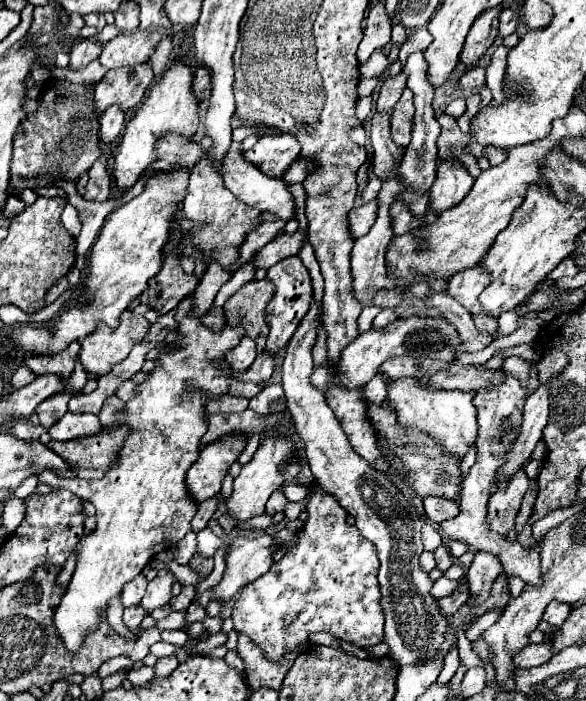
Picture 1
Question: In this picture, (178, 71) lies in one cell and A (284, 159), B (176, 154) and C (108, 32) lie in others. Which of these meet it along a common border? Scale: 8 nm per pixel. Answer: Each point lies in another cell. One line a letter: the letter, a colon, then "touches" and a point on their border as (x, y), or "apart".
A: apart
B: touches (167, 132)
C: apart

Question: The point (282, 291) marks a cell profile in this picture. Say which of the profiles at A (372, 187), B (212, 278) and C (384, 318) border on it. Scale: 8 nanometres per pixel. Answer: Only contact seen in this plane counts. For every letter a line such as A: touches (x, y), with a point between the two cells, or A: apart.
A: apart
B: apart
C: apart

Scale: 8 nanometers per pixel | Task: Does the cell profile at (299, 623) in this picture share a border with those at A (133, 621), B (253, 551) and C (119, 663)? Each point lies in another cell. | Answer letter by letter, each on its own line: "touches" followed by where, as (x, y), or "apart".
A: apart
B: touches (256, 578)
C: apart

